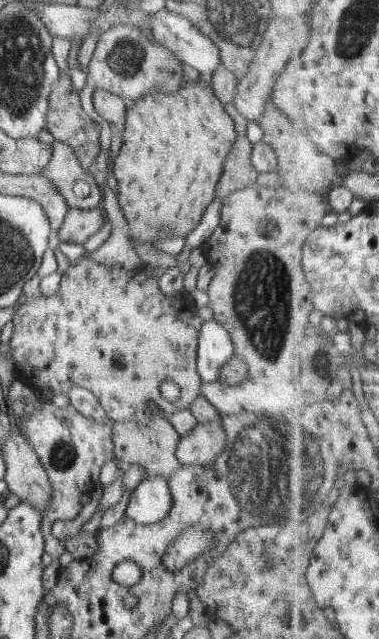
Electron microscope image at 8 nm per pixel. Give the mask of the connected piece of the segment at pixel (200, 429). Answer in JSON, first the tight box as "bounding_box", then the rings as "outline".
{"bounding_box":[176,414,226,465],"outline":[[[221,414],[209,423],[198,423],[186,435],[180,437],[176,457],[182,465],[212,463],[226,447],[226,434],[220,422]]]}

